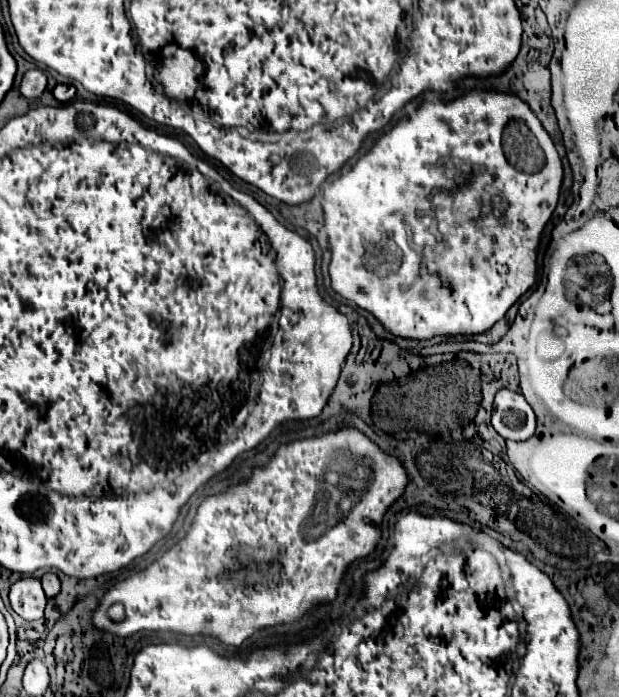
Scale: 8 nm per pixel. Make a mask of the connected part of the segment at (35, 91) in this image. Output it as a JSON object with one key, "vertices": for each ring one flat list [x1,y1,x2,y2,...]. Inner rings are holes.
{"vertices":[[31,69,23,75,21,79,21,85,19,85,19,91,23,97,27,99,37,99,47,87,47,77,41,69]]}

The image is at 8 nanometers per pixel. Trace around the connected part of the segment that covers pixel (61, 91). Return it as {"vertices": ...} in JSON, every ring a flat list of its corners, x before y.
{"vertices":[[57,84,52,91,53,96,61,103,68,103,76,96,76,88,72,85]]}

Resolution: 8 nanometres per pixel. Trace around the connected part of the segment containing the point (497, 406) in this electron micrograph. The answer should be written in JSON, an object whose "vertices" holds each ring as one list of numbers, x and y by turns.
{"vertices":[[501,389,493,401,491,423,503,439,525,441,535,431,535,413,521,393]]}

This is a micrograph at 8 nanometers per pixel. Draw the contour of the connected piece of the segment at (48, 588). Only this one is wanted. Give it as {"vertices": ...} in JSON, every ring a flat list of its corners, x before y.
{"vertices":[[45,573,41,577,41,583,43,583,43,589,45,589,45,595,47,597,55,597,61,589,61,583,59,583,59,577,55,573]]}

